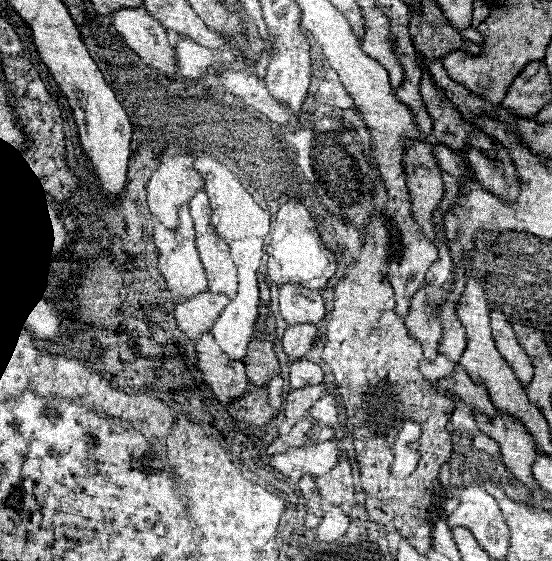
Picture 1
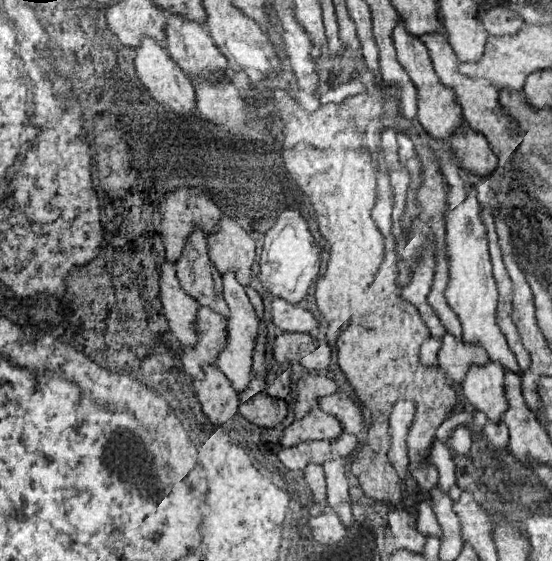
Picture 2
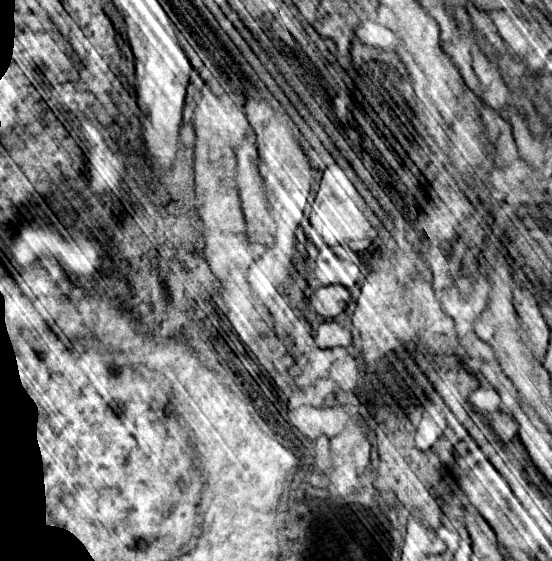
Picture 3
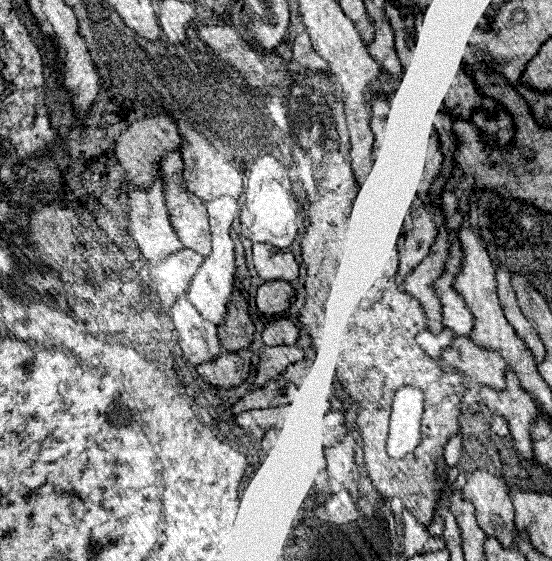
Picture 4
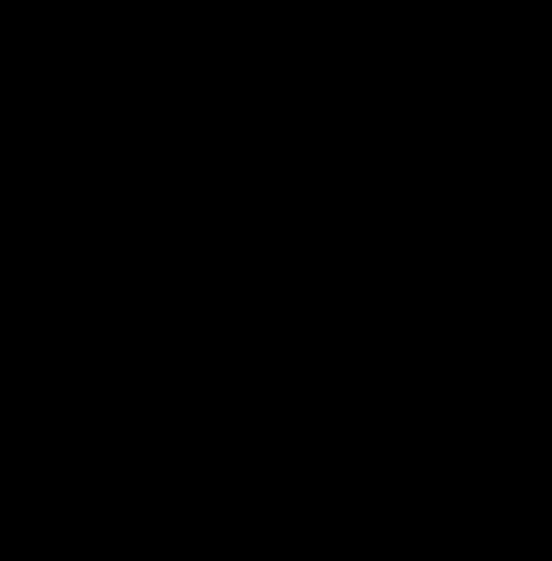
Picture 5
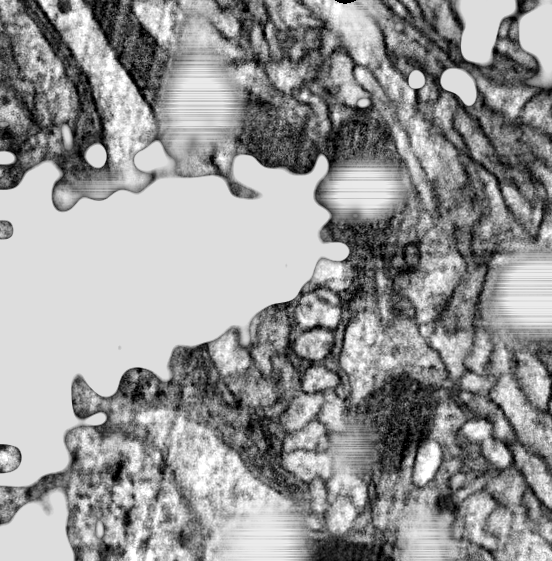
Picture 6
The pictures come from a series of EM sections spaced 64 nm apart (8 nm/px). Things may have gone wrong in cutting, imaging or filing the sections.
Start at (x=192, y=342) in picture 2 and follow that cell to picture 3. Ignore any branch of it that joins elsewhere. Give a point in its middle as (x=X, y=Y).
(x=219, y=205)

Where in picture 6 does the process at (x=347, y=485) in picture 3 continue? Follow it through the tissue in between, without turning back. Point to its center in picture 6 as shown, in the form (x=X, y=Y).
(x=342, y=513)

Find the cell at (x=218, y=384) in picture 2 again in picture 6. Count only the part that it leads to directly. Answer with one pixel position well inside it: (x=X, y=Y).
(x=232, y=359)

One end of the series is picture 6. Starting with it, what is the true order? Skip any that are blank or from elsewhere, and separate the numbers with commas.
6, 3, 1, 4, 2

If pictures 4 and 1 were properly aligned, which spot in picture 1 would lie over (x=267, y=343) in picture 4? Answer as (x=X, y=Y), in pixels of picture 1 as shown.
(x=296, y=385)

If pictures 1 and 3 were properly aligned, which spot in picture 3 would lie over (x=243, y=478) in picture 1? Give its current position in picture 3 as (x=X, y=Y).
(x=262, y=432)

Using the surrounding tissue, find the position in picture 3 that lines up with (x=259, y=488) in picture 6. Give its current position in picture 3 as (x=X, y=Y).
(x=262, y=440)

